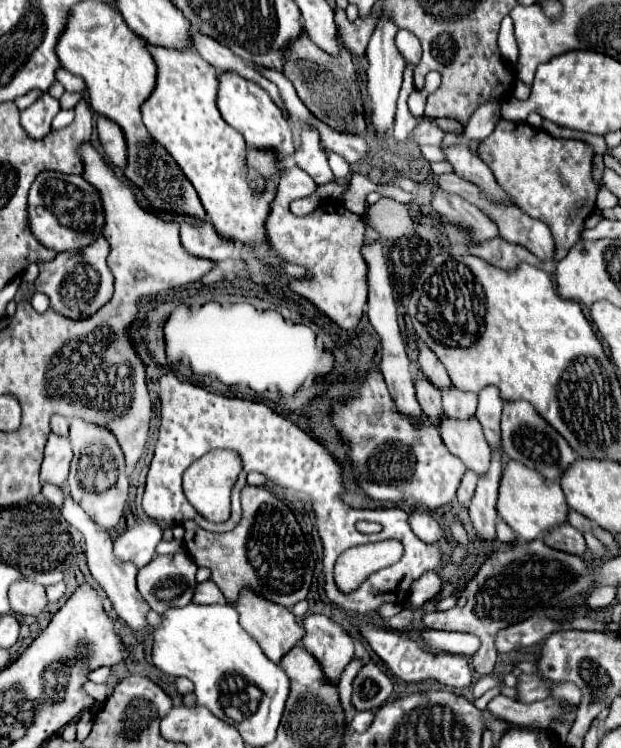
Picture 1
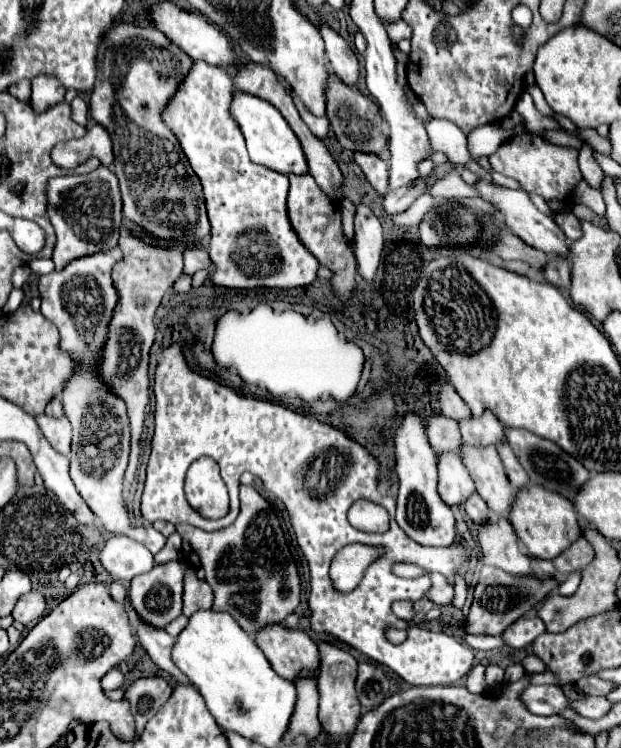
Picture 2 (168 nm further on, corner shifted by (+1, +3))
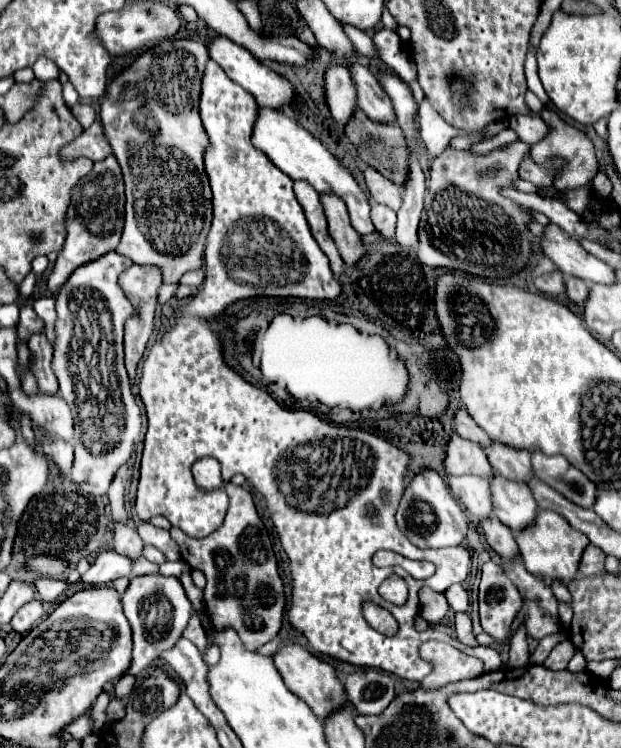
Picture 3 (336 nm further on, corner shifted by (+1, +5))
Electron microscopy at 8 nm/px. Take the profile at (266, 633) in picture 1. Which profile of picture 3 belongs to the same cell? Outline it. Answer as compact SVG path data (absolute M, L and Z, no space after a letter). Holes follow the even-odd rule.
M286 643L284 649L280 649L278 653L272 655L272 659L274 659L274 665L276 665L278 673L282 675L286 687L294 695L298 695L316 713L318 719L324 721L334 709L338 709L348 699L344 685L336 675L336 669L332 665L328 665L324 659L320 659L318 655L310 653L300 643Z

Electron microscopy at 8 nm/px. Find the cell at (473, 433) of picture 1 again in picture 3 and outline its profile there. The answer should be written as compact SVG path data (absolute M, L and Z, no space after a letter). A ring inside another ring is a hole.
M496 475L490 479L490 493L494 517L498 517L510 529L520 531L534 521L538 507L528 485Z

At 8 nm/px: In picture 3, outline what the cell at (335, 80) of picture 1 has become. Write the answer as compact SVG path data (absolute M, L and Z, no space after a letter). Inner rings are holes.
M356 109L354 115L350 117L350 121L346 123L344 133L350 139L350 143L354 145L354 149L358 151L358 155L360 155L362 161L366 161L374 169L378 169L384 177L388 177L396 185L400 185L400 181L404 181L404 169L406 169L406 161L408 161L408 149L404 145L404 135L400 133L398 125L376 123L364 111Z

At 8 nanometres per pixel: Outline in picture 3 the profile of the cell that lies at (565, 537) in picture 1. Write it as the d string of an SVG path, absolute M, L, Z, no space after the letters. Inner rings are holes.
M588 545L580 565L578 565L578 575L580 577L592 577L592 575L600 575L604 571L604 551L596 545Z

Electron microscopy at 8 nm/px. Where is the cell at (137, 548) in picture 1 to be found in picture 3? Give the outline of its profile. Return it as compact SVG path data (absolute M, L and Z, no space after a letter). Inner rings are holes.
M114 549L100 551L92 567L88 569L88 573L82 577L82 581L92 583L92 585L110 585L114 579L130 575L132 565L134 565L134 559L120 555Z

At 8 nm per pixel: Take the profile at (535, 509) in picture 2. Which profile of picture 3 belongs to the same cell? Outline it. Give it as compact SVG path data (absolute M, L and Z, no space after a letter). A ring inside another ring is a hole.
M538 511L534 523L522 531L516 531L514 537L516 537L516 543L522 553L526 569L538 577L544 577L546 581L574 579L576 571L578 571L580 555L588 545L588 537L584 537L584 533L572 529L572 525L554 511Z

